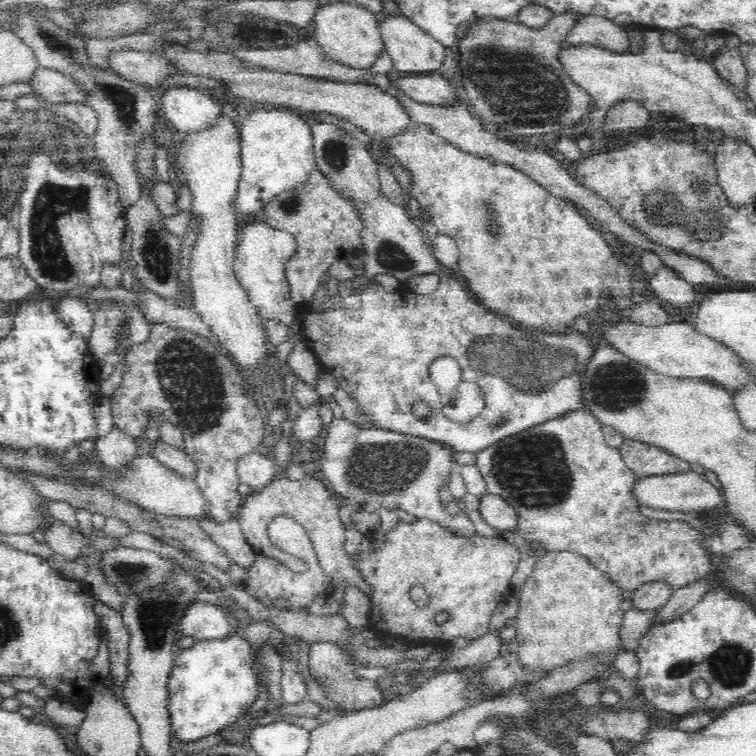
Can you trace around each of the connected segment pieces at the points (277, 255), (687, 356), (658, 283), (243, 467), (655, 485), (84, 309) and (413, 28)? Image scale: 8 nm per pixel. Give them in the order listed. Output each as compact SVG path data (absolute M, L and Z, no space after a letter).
M262 218L261 222L247 219L247 223L244 224L242 236L240 236L240 242L238 242L235 251L234 273L236 273L236 277L242 284L242 287L247 290L249 299L257 309L257 314L263 322L267 320L280 321L282 326L290 327L298 316L298 306L290 297L292 288L287 274L288 262L294 258L297 250L297 241L292 233L272 228Z
M620 320L616 326L604 328L602 343L614 347L648 368L670 377L700 378L722 386L735 393L751 385L749 374L744 371L736 355L716 340L700 334L690 324L638 325L634 321Z
M662 266L649 281L658 300L666 300L673 306L676 304L678 308L698 304L696 288L690 282L684 281L672 268Z
M258 451L238 458L236 472L240 483L255 490L264 488L275 476L277 468L272 455L262 455Z
M692 470L685 473L674 473L667 475L652 475L637 478L634 481L633 491L639 503L657 510L671 510L680 512L713 512L725 508L724 494L711 484L703 474L698 474Z
M81 297L58 299L58 317L86 342L91 337L94 327L94 314L88 308L88 301Z
M392 14L386 17L379 27L383 38L383 47L388 51L392 60L391 71L402 75L416 75L430 74L432 71L440 70L444 62L445 47L412 21L400 14Z

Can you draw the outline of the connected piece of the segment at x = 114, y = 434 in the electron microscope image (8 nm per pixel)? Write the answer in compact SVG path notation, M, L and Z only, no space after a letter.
M114 425L108 435L95 439L93 454L108 468L120 468L121 465L128 464L138 450L136 438Z

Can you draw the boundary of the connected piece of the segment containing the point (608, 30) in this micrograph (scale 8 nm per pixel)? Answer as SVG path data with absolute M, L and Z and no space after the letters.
M592 14L580 15L576 24L566 34L565 42L574 46L598 45L616 53L628 52L630 47L630 38L626 33L626 26L603 16Z

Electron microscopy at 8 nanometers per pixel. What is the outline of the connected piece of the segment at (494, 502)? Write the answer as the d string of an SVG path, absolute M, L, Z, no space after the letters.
M481 493L479 512L484 522L498 531L512 531L517 528L516 512L501 496Z

